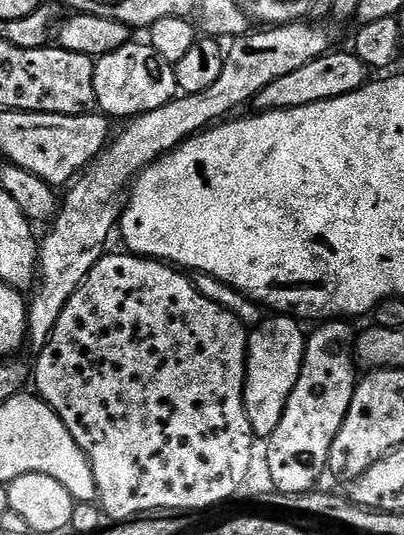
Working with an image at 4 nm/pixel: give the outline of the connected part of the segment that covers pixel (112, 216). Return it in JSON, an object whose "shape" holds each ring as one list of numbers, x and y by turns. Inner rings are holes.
{"shape":[[298,21,296,23,283,23,280,25,269,25,264,29,253,29,244,35,238,35,232,40,233,43,225,51,223,69,219,72,219,77,208,89,203,89,203,93,191,93,190,95,181,93,177,98,167,101,167,105,159,105,159,109,151,109,151,113,134,115,132,119,124,124,121,132,114,134,106,143,105,148,92,159,85,170,76,176,68,184,63,198,60,200,57,214,53,216,48,224,49,232,45,236,40,236,37,249,37,269,35,272,35,288,33,299,28,300,29,327,27,339,30,344,34,343,34,348,44,347,45,342,51,337,55,329,55,321,59,321,59,313,71,301,75,289,83,285,87,273,95,269,95,265,101,260,102,255,106,254,109,243,109,234,114,234,115,224,119,219,119,206,117,198,126,194,127,188,133,180,152,165,162,155,176,149,180,143,187,141,191,136,196,135,232,116,236,107,241,107,244,103,248,104,257,96,260,91,267,89,271,81,279,81,279,77,287,77,287,73,295,73,295,69,303,69,307,61,317,59,320,55,327,55,331,50,329,44,329,31,325,27,312,27,312,22]]}

